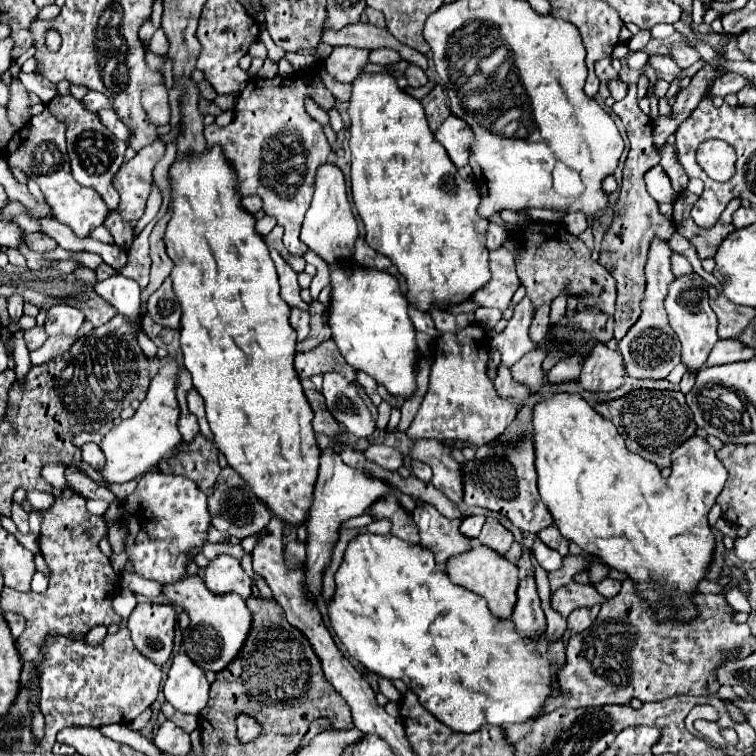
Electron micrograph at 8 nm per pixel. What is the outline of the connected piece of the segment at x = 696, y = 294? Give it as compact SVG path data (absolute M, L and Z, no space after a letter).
M688 275L688 277L676 277L670 287L668 295L664 299L664 307L670 319L670 327L678 335L682 343L682 361L690 371L696 371L704 365L710 349L718 341L716 329L718 329L718 319L716 313L710 309L710 299L708 299L708 287L710 283L700 279L698 275Z

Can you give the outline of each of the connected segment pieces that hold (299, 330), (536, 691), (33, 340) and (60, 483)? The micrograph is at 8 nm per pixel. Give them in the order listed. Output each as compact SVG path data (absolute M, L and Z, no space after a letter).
M292 309L292 315L290 315L290 325L294 327L296 335L298 335L298 341L304 341L310 333L310 315L306 311L300 311L300 309Z
M360 533L356 535L346 551L344 551L344 559L336 571L336 591L328 603L328 617L332 623L334 633L340 637L342 645L346 647L348 655L356 661L360 661L366 669L374 671L380 677L386 679L400 679L404 681L420 699L420 703L424 705L424 709L428 709L434 717L438 717L444 725L452 727L454 731L462 731L462 733L474 733L478 731L482 725L504 725L504 723L524 723L526 719L534 717L540 713L540 707L544 705L544 699L550 695L550 663L558 661L558 665L564 665L564 645L562 641L554 643L552 647L546 647L546 637L538 639L530 639L528 637L520 637L514 631L514 625L510 619L498 619L488 611L488 605L482 597L478 597L476 593L454 585L450 581L450 577L446 575L446 571L442 571L436 563L434 563L434 553L430 549L424 549L422 545L412 545L406 543L402 539L398 539L396 535L372 535L372 533Z
M36 325L36 327L32 327L32 329L26 329L24 331L24 339L26 339L26 345L28 345L28 351L34 351L34 349L38 349L44 341L46 341L46 331L44 331L44 327L40 327L40 325Z
M50 463L43 467L42 476L52 486L57 487L61 490L67 490L68 487L65 482L64 470L65 467L63 465Z

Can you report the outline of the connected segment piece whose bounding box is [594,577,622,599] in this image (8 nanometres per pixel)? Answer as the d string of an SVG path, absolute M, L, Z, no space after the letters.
M608 577L608 579L600 581L600 583L596 583L594 587L596 587L596 591L598 591L598 593L602 593L604 597L608 597L608 599L610 599L610 597L614 597L614 595L620 591L620 585L622 585L620 581L616 581L616 579L610 579L610 577Z

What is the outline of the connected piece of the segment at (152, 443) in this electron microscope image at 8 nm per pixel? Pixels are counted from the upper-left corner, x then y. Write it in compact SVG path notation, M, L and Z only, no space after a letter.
M170 357L170 361L150 381L146 399L140 403L134 417L110 429L110 433L102 439L100 447L106 455L102 477L108 483L124 483L130 479L138 479L150 469L158 467L162 459L174 457L178 453L178 447L182 443L182 437L178 431L178 401L176 401L176 381L180 371L182 367L178 365L176 357Z

